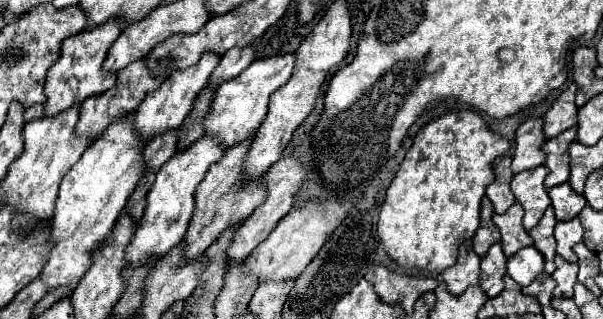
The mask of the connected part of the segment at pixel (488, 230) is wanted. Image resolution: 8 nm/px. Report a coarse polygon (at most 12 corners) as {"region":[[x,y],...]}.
{"region":[[481,200],[481,224],[473,236],[473,250],[485,256],[499,242],[493,224],[493,204]]}

